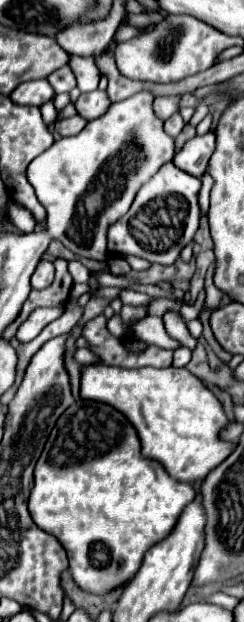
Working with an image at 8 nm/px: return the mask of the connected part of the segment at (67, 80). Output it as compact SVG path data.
M62 66L60 72L52 72L46 80L50 82L50 86L54 88L56 94L60 94L60 92L70 92L70 90L76 86L74 72L72 72L68 66Z

